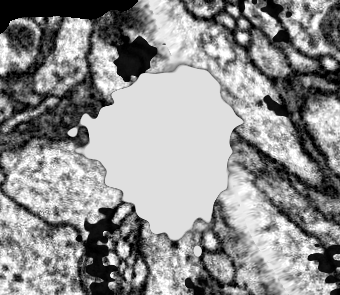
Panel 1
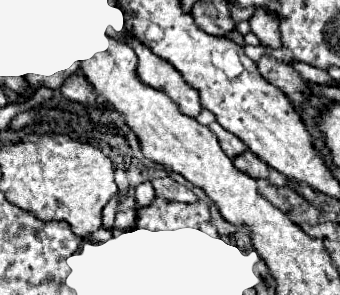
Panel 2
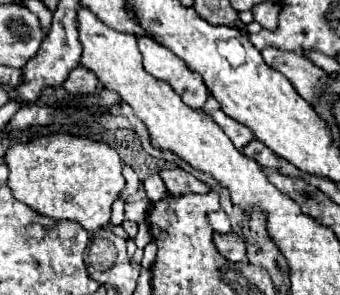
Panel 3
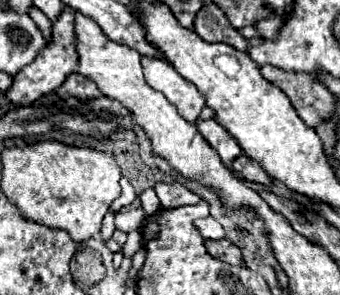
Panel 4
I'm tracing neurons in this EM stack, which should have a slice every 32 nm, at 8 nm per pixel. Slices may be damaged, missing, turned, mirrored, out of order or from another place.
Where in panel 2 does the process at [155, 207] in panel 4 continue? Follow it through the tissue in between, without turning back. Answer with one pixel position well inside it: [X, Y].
[145, 195]

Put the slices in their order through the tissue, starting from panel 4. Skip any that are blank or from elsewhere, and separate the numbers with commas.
4, 3, 2, 1

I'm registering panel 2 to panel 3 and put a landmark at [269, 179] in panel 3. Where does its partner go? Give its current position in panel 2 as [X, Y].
[261, 192]

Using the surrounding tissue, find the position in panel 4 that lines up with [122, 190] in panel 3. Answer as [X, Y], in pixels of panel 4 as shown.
[116, 200]

